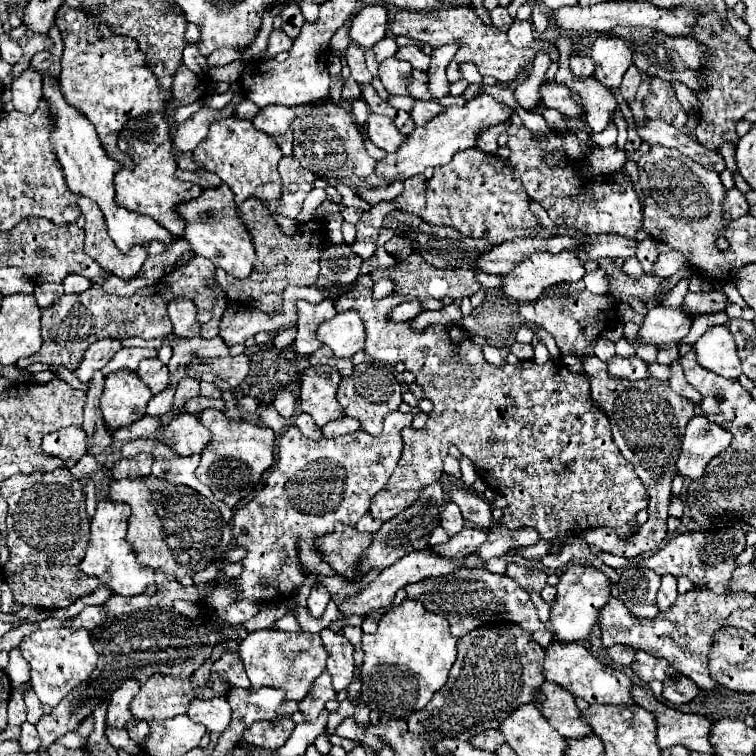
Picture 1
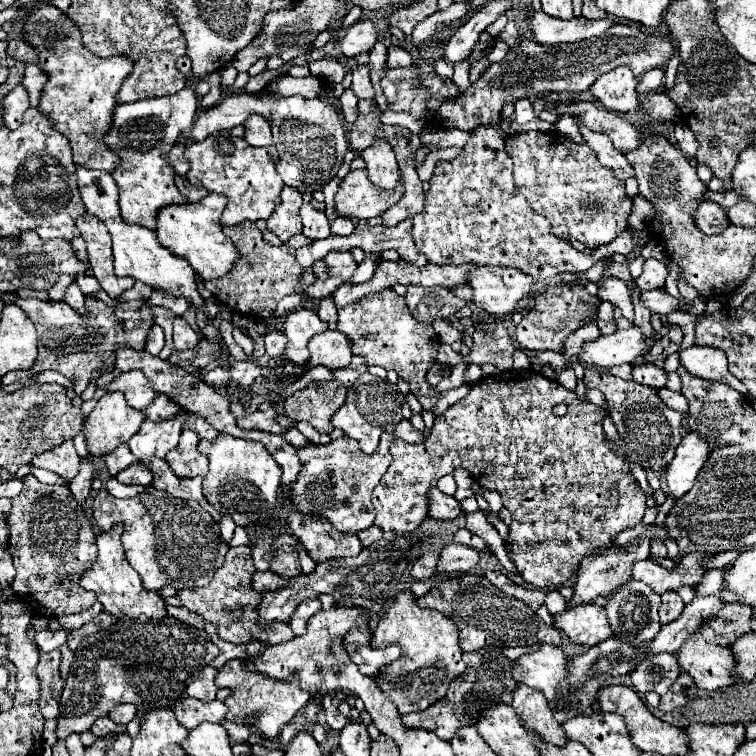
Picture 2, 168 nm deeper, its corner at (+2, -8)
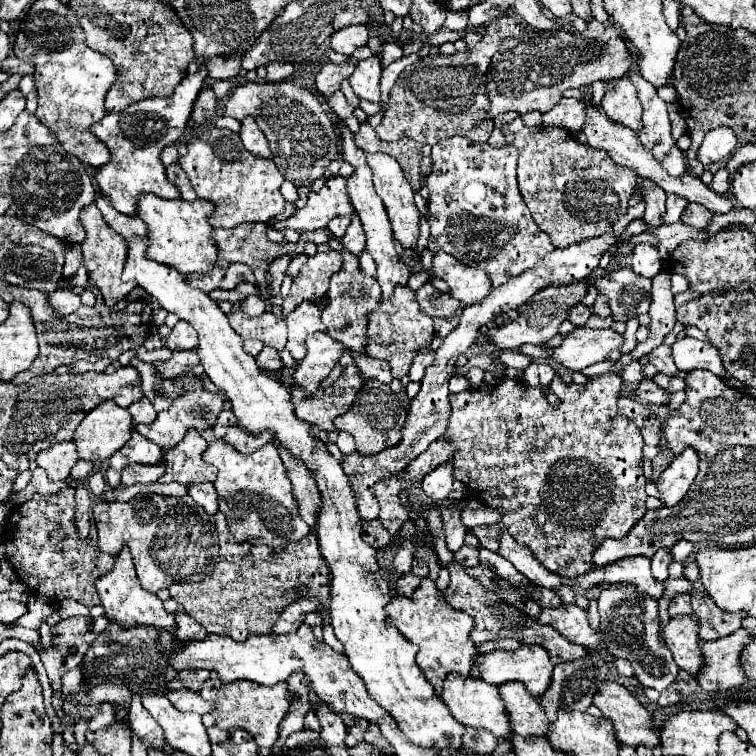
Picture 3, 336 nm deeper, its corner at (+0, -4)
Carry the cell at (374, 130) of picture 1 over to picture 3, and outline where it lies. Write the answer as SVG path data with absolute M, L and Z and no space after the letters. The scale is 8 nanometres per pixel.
M377 152L377 154L367 154L367 160L369 160L369 166L373 170L375 190L377 190L379 198L385 204L385 210L389 214L389 220L391 220L391 226L393 226L397 242L405 250L415 250L417 248L417 238L419 238L419 210L417 210L417 206L413 202L411 184L405 180L401 166L391 156L385 156L385 154Z

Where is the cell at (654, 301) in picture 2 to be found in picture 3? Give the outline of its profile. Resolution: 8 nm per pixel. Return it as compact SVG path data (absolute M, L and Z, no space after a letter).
M631 266L613 270L607 276L589 278L587 286L591 284L599 294L609 298L613 316L637 316L649 310L651 280L635 274Z

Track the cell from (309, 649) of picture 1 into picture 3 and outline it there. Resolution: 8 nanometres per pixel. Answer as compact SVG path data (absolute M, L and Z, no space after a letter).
M211 680L205 682L205 686L201 688L199 696L203 700L211 700L215 704L215 708L211 710L213 718L215 718L215 726L219 726L221 730L229 730L229 728L239 728L245 730L255 742L257 746L263 748L271 748L277 740L277 732L279 732L279 722L285 718L289 704L291 704L291 696L287 692L287 682L279 682L275 686L261 686L249 680L237 680L231 682L227 686L215 688L211 684Z

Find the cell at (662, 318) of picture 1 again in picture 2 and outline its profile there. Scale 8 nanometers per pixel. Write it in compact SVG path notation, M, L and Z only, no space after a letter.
M631 326L627 330L617 330L611 336L601 336L589 342L585 350L579 354L579 358L599 368L611 368L633 362L647 350L647 344L649 338L641 332L641 328Z

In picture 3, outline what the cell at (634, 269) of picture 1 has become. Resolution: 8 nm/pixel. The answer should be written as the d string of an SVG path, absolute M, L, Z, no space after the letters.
M659 346L659 348L655 348L651 354L649 354L649 362L653 364L653 366L657 366L657 370L661 372L661 374L667 374L667 376L677 376L677 366L675 366L675 362L671 360L671 352L669 352L669 348L667 346Z

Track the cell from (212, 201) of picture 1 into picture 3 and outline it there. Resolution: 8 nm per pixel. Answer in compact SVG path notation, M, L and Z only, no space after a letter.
M143 194L137 198L135 214L147 224L147 258L157 260L159 264L167 264L181 274L191 272L209 272L215 266L217 248L211 240L211 224L209 216L215 212L215 206L205 200L163 200L155 194Z

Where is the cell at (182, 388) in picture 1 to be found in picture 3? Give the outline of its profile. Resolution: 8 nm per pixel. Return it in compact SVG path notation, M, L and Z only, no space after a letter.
M147 398L137 400L135 404L131 404L129 412L131 412L131 418L133 418L135 426L137 424L151 424L157 418L157 412L151 408L151 402Z

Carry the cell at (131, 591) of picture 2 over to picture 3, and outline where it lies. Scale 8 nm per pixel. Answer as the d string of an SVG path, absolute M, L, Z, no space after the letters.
M123 548L121 554L115 560L115 568L107 574L101 576L97 580L97 592L101 596L103 608L105 608L105 616L113 622L119 624L123 628L133 628L133 626L153 626L157 630L167 630L167 632L175 632L175 616L165 612L163 602L141 588L137 574L135 574L135 566L133 566L133 556L129 552L129 548Z

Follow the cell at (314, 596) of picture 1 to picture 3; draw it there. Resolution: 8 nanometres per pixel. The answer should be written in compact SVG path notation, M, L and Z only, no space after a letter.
M303 598L303 600L289 604L281 612L279 620L269 628L269 634L291 634L291 632L295 632L303 624L305 616L309 612L313 612L317 606L319 606L317 600L311 600L311 598Z

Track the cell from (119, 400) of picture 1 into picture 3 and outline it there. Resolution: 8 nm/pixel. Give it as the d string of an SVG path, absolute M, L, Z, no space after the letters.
M107 400L93 408L73 434L77 454L81 460L99 464L111 458L131 436L131 416L127 408L119 408Z

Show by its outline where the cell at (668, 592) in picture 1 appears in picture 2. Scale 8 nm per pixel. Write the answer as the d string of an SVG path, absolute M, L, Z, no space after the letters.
M669 590L665 594L661 594L661 606L659 606L659 620L661 624L667 624L667 622L673 622L675 618L679 618L681 610L683 610L683 600L677 592Z

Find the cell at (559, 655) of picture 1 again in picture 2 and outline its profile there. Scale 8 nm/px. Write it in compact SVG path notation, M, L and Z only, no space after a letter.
M545 644L533 654L523 654L513 666L513 678L525 686L537 688L547 700L569 674L569 656L559 646Z

